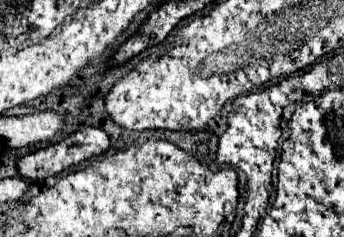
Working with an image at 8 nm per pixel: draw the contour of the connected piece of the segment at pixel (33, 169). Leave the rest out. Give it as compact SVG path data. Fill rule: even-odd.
M81 127L63 141L17 159L17 171L31 181L43 181L109 149L109 135L95 127Z

